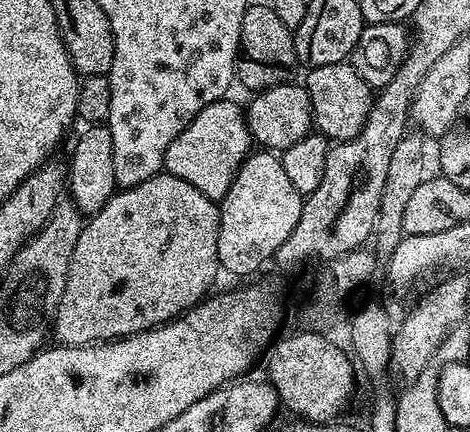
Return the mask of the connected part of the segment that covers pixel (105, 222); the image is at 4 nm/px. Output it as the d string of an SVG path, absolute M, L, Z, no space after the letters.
M162 170L157 175L147 178L147 182L139 182L130 188L123 188L114 192L113 196L97 212L92 213L84 221L79 242L75 242L75 250L71 250L69 269L65 275L65 285L61 301L53 315L51 325L52 335L58 336L60 343L65 346L80 346L82 344L96 344L108 342L126 336L133 336L136 332L146 332L148 328L155 328L159 324L167 324L170 320L176 320L178 316L186 313L195 305L210 295L213 283L217 280L219 273L219 222L221 221L221 210L218 201L212 200L207 194L199 194L191 182L183 182L183 178L175 178L168 172Z

